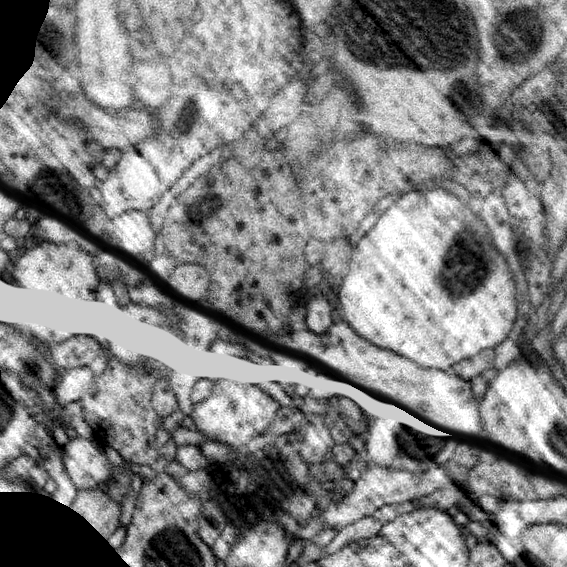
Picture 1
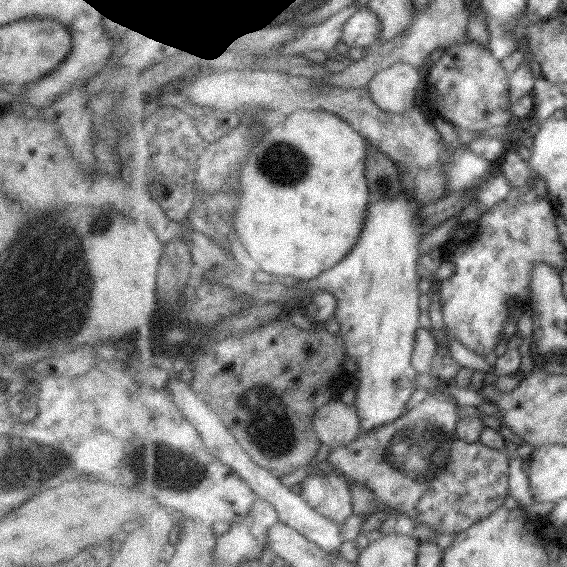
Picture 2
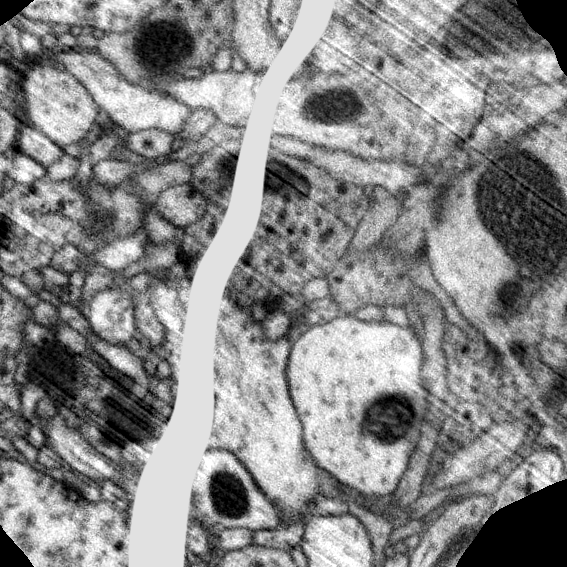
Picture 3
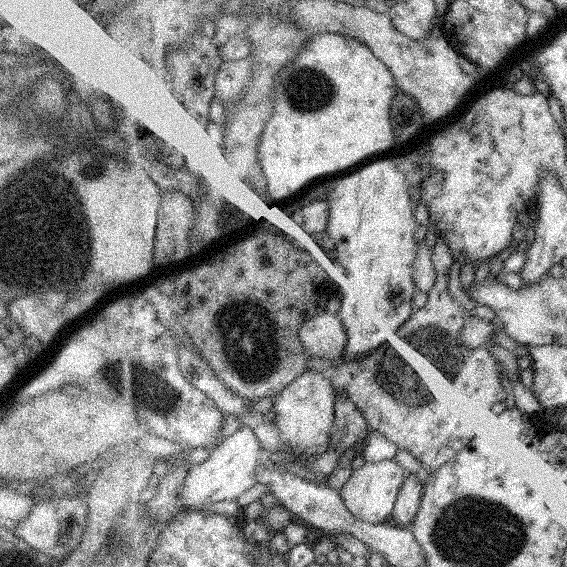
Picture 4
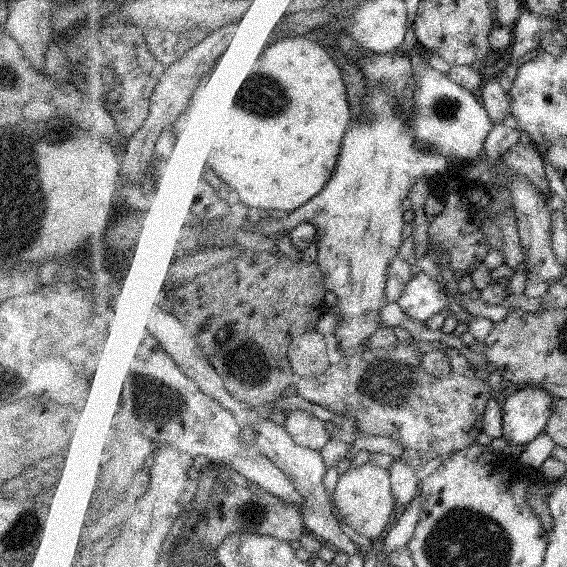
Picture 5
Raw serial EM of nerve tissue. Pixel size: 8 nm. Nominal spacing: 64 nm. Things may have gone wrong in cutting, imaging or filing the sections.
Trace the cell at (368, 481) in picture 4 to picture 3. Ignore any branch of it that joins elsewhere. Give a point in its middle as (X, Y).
(60, 109)

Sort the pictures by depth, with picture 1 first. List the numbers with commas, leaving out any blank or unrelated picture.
1, 3, 5, 2, 4

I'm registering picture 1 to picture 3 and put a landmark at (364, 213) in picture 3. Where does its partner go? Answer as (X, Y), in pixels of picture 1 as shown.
(290, 163)

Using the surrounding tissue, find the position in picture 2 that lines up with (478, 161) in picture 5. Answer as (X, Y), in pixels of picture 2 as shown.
(491, 224)

